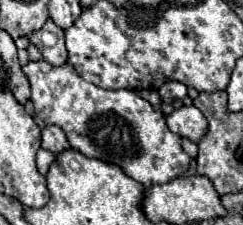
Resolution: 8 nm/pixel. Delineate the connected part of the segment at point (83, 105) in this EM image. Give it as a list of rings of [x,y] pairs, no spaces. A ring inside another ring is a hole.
[[[44,59],[30,61],[22,71],[32,85],[30,99],[36,115],[40,115],[44,123],[62,127],[72,149],[86,157],[120,165],[126,175],[140,181],[144,187],[168,183],[188,171],[190,157],[182,149],[180,135],[168,129],[162,111],[154,109],[134,91],[108,91],[96,87],[82,79],[68,63],[54,67]]]

